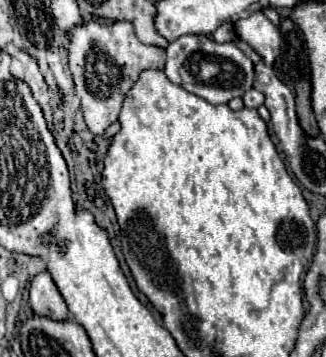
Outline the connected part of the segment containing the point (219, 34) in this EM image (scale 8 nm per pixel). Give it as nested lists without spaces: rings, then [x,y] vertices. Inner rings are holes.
[[[219,26],[213,32],[213,38],[217,42],[231,42],[231,40],[235,40],[235,30],[233,30],[233,26]]]

